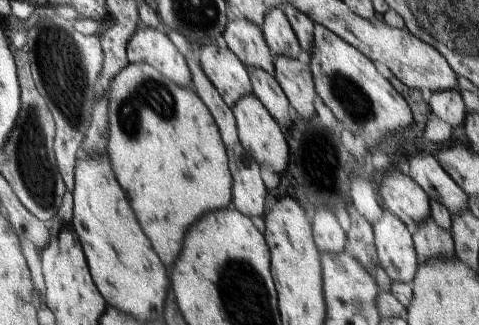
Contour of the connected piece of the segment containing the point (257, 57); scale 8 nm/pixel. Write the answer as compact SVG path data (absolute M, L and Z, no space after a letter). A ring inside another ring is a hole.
M241 17L237 21L228 21L224 38L229 50L247 68L261 69L274 77L274 61L272 53L266 45L261 28Z

